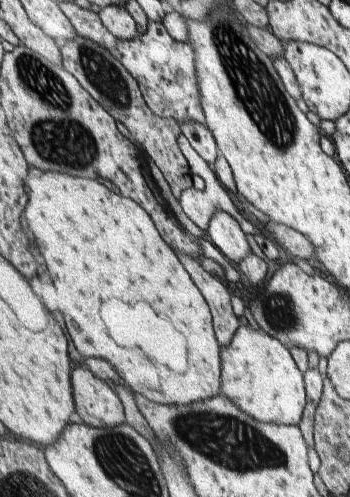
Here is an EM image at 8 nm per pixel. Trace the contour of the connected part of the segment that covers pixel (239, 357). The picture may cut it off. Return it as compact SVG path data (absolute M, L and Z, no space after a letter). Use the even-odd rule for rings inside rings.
M250 325L237 328L231 343L223 347L222 386L218 395L228 397L239 409L260 422L277 425L296 425L301 422L306 403L305 377L300 372L286 345L262 329L254 330Z

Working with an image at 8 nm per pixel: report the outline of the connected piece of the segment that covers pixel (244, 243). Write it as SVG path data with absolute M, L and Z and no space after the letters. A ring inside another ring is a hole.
M218 211L211 218L206 232L209 240L230 263L239 264L252 254L252 248L240 224L225 212Z

